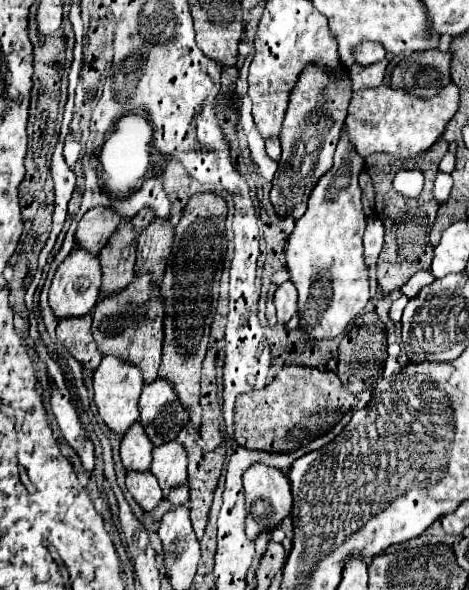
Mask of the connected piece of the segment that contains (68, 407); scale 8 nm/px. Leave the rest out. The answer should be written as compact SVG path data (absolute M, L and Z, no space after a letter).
M31 313L29 335L35 341L37 353L45 361L47 371L49 371L51 393L53 393L53 397L51 397L51 411L53 411L57 423L59 423L59 429L61 429L63 437L69 441L69 445L79 453L79 457L83 461L83 467L87 471L93 471L93 465L95 465L95 447L93 447L93 441L85 435L85 429L83 429L83 425L79 421L79 415L77 415L77 411L75 411L75 407L71 403L71 395L69 395L69 389L65 385L65 377L63 377L59 365L51 359L45 343L39 337L37 319L35 319L33 313Z

